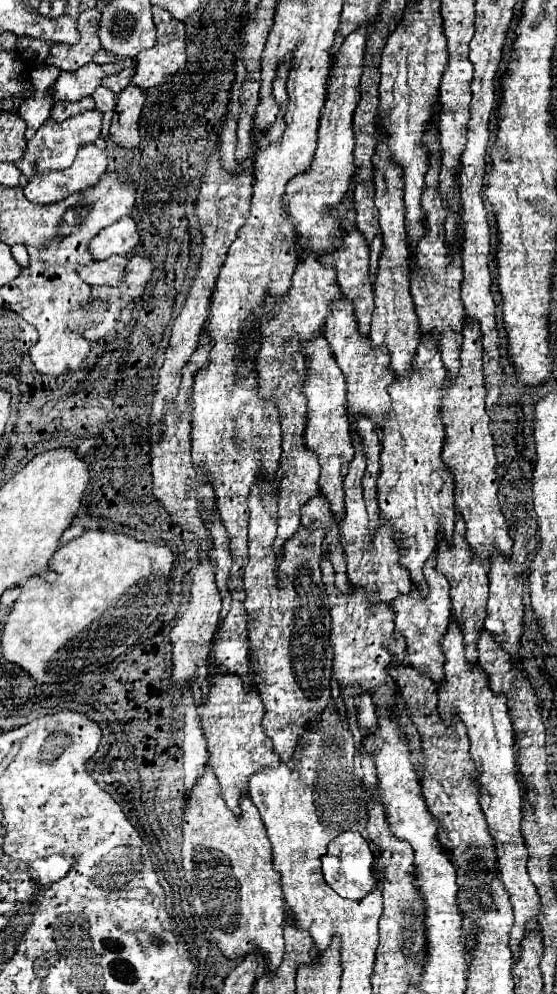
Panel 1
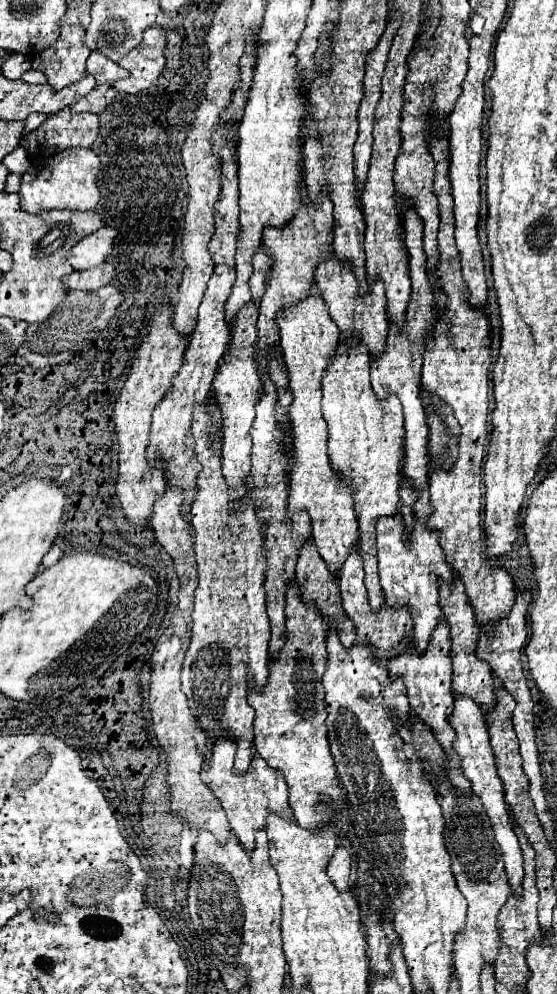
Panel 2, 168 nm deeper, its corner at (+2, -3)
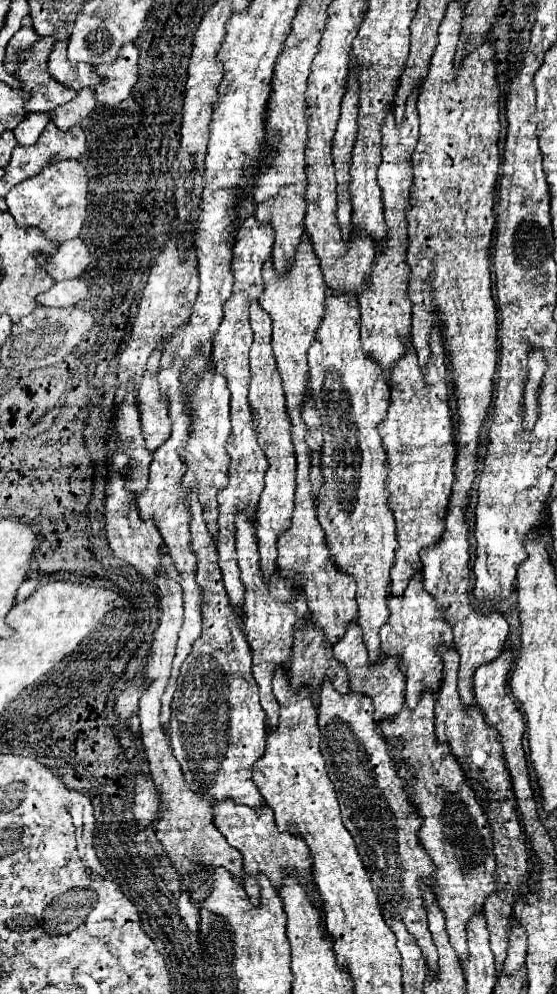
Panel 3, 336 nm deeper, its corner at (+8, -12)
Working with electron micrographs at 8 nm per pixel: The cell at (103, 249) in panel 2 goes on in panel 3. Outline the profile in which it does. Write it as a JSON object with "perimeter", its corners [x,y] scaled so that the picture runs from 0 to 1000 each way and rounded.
{"perimeter":[[[127,240],[127,242],[113,242],[99,257],[88,259],[88,263],[81,263],[77,271],[99,281],[135,281],[142,279],[156,267],[163,263],[163,255],[156,251],[156,246],[145,240]]]}

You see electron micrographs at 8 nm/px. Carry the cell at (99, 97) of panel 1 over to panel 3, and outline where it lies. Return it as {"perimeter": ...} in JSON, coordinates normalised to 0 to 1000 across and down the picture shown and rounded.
{"perimeter":[[[153,88],[145,92],[138,92],[138,96],[102,108],[95,114],[92,114],[92,122],[110,130],[110,132],[120,132],[127,130],[131,126],[142,126],[163,112],[171,110],[171,98],[167,98],[167,90]]]}

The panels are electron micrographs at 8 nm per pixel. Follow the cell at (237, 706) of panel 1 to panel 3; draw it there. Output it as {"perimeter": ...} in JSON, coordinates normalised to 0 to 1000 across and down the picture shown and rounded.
{"perimeter":[[[408,804],[400,808],[386,808],[382,818],[386,818],[386,824],[382,824],[386,832],[404,840],[411,850],[429,854],[436,860],[436,874],[440,874],[436,892],[454,910],[465,910],[465,904],[469,904],[469,892],[458,886],[465,878],[476,878],[494,894],[504,892],[504,886],[512,884],[512,880],[530,880],[551,892],[562,910],[569,910],[580,916],[576,900],[569,900],[569,894],[562,890],[562,866],[555,866],[558,862],[555,852],[540,842],[530,842],[515,836],[501,838],[490,824],[490,816],[479,810],[472,814],[451,814],[443,810],[425,810],[415,804]]]}

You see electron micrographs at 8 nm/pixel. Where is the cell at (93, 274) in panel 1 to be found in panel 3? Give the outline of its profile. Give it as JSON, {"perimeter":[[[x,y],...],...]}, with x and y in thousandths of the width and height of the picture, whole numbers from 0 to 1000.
{"perimeter":[[[127,281],[127,283],[99,283],[99,287],[66,297],[66,305],[77,309],[138,309],[160,297],[160,287],[153,281]]]}

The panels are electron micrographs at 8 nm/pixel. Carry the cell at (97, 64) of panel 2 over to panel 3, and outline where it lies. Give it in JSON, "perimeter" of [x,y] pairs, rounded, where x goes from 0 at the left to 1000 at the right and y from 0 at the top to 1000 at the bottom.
{"perimeter":[[[122,39],[99,43],[99,49],[92,51],[88,61],[84,61],[84,69],[88,69],[92,77],[131,92],[145,92],[149,88],[171,88],[174,84],[181,84],[185,79],[167,71],[163,65],[127,63],[120,59],[120,46]]]}

